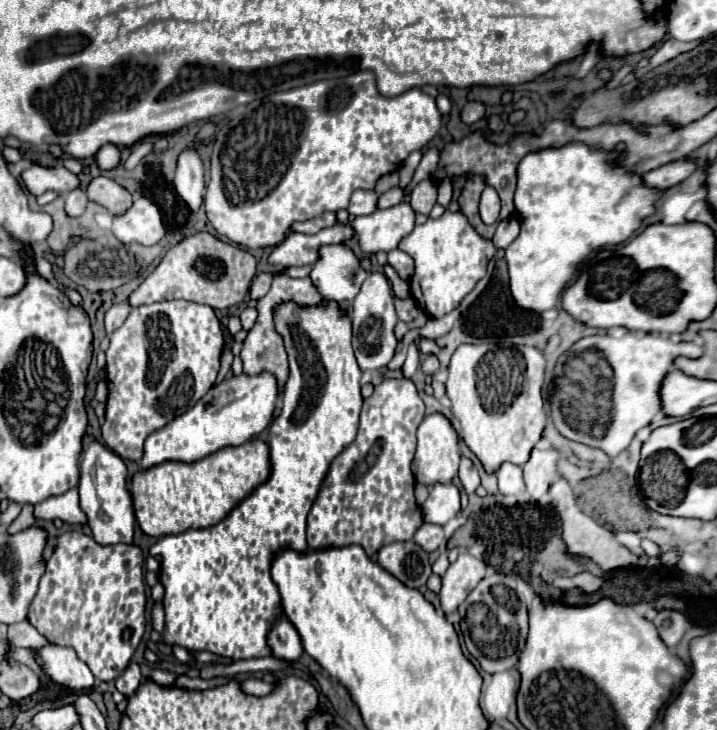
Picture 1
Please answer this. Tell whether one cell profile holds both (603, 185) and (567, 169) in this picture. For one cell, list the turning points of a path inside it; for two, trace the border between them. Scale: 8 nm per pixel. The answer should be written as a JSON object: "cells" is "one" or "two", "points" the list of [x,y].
{"cells":"one","points":[[585,175]]}

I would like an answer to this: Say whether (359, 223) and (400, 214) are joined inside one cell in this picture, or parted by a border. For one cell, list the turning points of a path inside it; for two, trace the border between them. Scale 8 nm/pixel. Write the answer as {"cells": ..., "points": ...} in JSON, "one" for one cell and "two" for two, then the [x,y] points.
{"cells":"one","points":[[379,220]]}

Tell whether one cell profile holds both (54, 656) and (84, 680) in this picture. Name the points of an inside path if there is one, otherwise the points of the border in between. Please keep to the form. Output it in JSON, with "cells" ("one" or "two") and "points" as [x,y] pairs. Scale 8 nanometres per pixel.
{"cells":"one","points":[[71,676]]}

